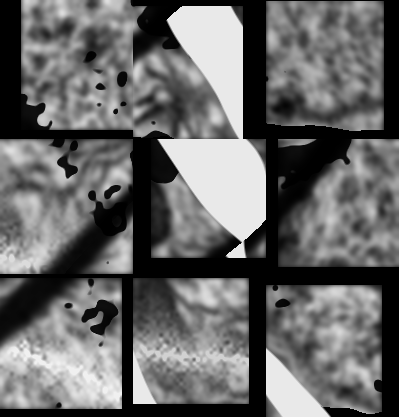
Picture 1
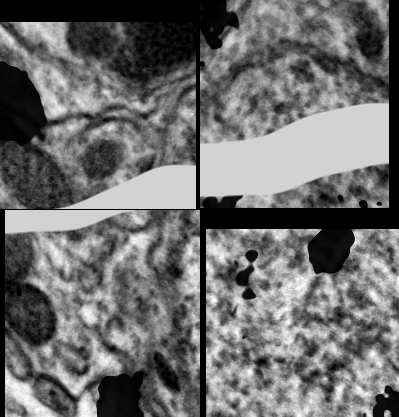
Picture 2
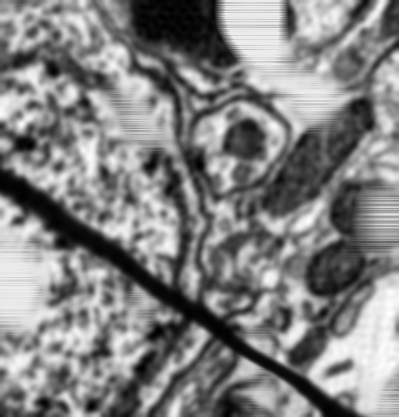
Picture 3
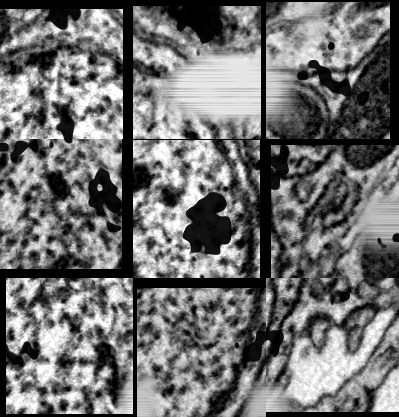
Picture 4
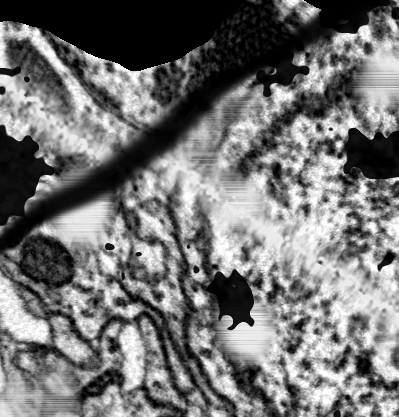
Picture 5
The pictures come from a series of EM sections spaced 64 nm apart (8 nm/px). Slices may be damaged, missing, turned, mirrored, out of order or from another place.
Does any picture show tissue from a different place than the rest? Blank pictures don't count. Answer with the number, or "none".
none

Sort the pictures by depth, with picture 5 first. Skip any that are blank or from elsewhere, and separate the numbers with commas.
5, 3, 2, 1, 4

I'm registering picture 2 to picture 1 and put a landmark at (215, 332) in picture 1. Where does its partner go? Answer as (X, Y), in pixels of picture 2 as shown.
(66, 143)

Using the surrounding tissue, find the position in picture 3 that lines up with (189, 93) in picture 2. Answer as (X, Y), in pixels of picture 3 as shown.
(167, 78)

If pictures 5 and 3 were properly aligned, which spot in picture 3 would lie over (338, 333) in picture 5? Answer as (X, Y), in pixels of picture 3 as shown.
(72, 292)

